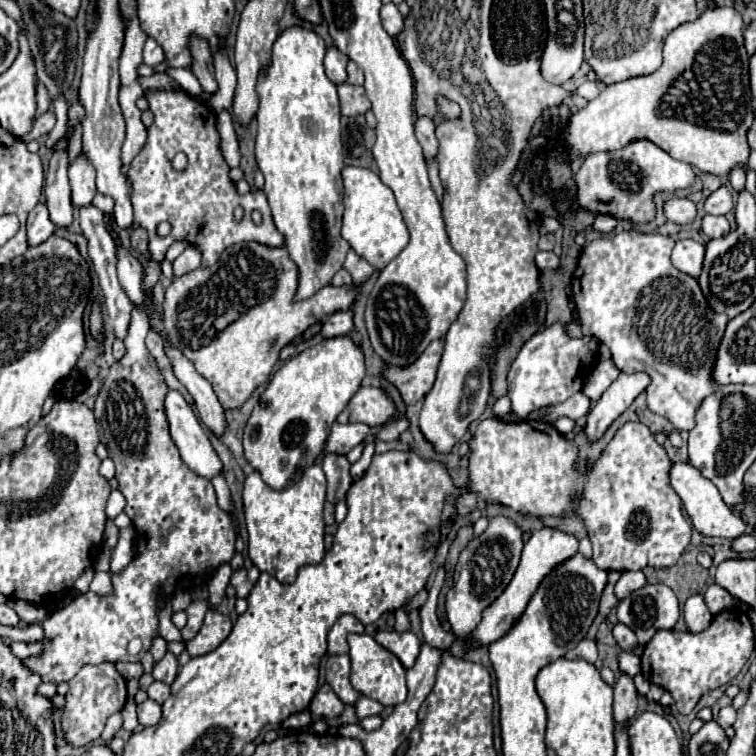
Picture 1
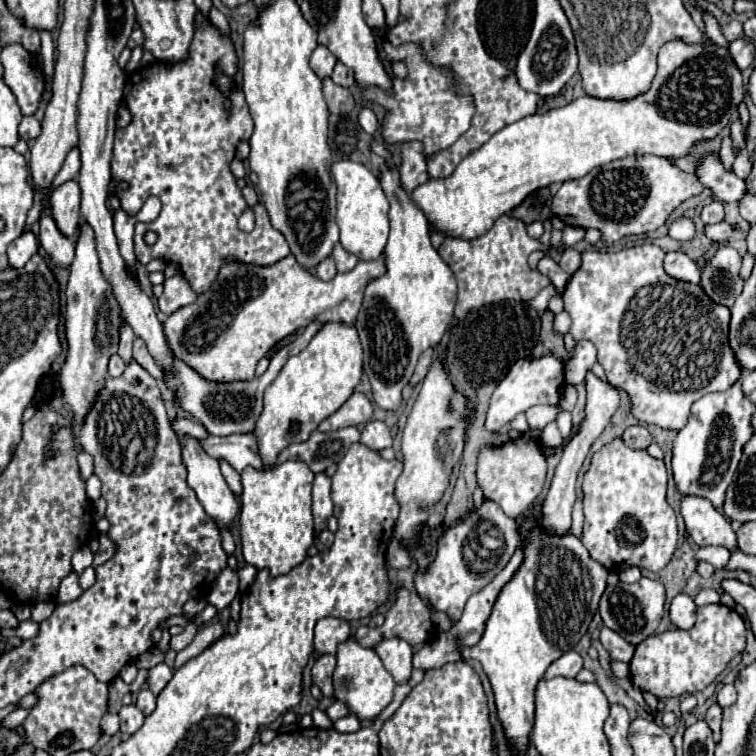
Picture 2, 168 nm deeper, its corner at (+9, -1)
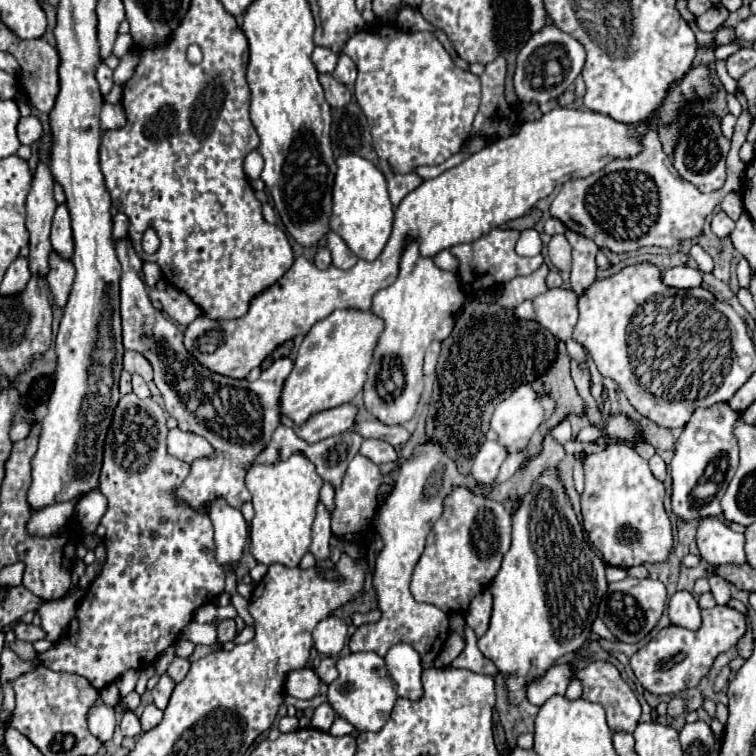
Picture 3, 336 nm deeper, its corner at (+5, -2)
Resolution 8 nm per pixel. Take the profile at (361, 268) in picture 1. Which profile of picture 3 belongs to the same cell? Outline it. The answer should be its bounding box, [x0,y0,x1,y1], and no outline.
[327,232,359,270]

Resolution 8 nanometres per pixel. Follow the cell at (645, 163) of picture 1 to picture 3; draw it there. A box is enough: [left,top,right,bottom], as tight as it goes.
[551,110,751,254]

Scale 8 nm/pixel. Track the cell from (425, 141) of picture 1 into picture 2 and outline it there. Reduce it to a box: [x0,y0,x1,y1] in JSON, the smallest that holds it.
[401,141,429,191]

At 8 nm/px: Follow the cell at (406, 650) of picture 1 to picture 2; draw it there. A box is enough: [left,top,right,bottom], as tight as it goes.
[373,639,413,683]

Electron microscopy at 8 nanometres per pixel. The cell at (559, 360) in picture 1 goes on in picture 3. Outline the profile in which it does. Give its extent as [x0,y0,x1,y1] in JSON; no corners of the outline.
[491,386,555,454]

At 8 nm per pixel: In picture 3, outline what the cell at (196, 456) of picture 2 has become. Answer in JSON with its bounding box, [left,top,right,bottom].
[209,500,249,570]

